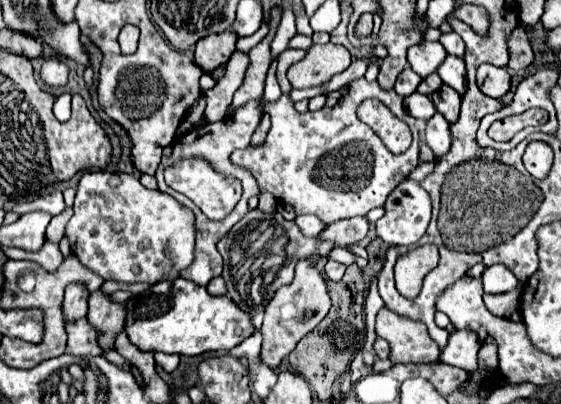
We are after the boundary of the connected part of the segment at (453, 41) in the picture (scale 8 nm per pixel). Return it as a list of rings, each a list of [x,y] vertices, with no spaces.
[[[455,32],[443,34],[443,36],[439,38],[439,42],[441,42],[443,48],[447,50],[447,54],[453,54],[453,56],[457,56],[457,58],[463,58],[463,54],[465,54],[465,44],[463,44],[463,40],[461,40],[459,34],[455,34]]]

